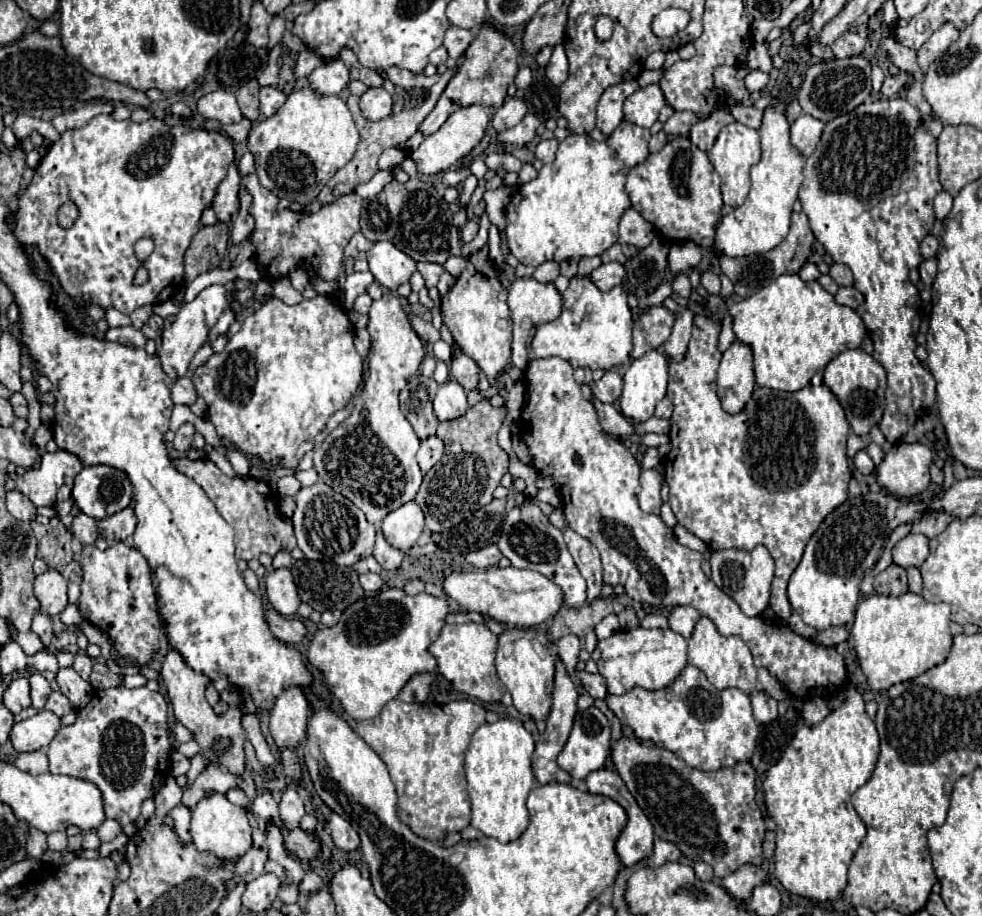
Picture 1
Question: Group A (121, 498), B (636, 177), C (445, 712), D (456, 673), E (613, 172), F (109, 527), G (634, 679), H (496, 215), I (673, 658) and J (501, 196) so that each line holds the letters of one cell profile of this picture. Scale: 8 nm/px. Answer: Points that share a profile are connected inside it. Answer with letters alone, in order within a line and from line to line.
A
B
C
D
E
F
G I
H J

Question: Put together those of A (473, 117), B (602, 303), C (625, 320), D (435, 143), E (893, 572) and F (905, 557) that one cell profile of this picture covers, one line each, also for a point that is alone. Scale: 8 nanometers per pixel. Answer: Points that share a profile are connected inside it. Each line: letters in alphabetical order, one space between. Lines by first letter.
A D
B C
E
F

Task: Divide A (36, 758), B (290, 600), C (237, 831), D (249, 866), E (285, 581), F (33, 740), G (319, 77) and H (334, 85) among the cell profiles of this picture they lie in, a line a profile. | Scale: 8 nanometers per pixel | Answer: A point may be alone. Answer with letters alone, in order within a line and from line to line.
A
B E
C
D
F
G H

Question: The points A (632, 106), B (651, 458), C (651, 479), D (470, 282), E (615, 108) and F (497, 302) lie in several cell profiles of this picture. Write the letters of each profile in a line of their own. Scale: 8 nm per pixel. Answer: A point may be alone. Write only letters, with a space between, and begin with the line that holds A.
A
B
C
D F
E

